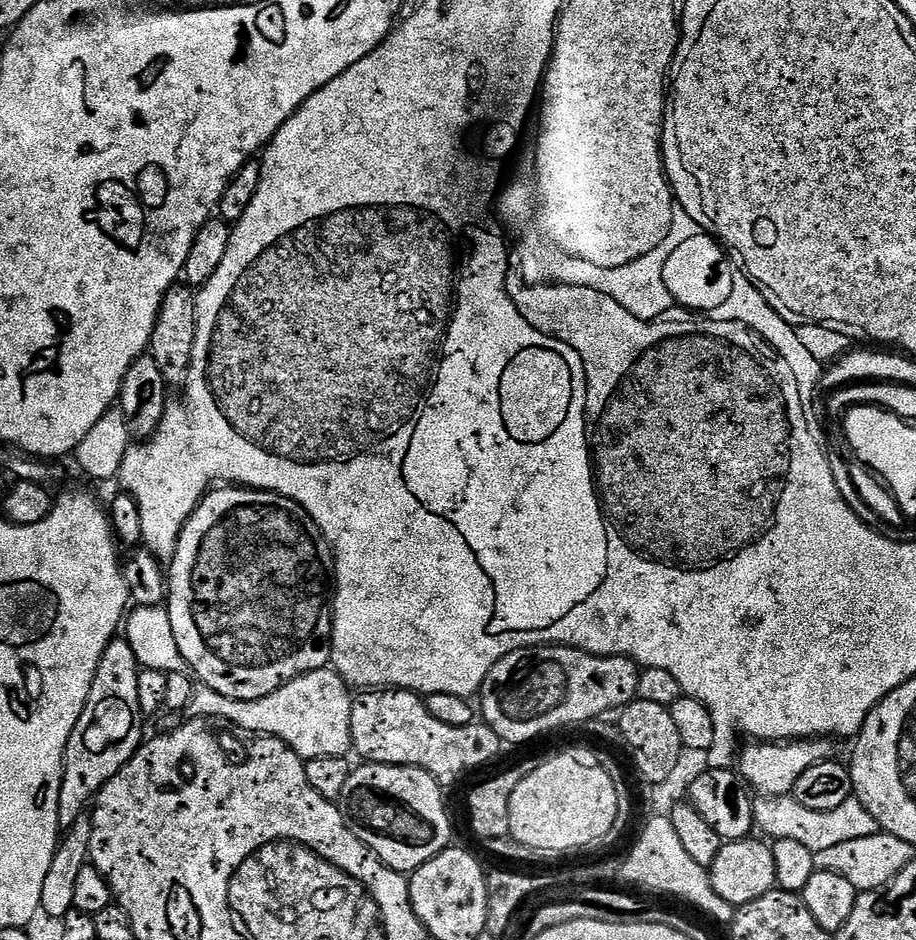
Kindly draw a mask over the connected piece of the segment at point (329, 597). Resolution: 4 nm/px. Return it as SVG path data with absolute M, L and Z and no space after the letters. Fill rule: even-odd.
M213 487L188 515L170 567L166 572L166 607L174 642L182 650L187 671L225 701L266 698L302 674L329 667L336 557L298 502L257 488Z

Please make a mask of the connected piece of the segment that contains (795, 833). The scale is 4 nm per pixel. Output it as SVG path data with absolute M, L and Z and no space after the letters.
M791 795L766 796L757 799L754 804L754 824L757 829L772 835L773 841L793 840L802 842L812 853L818 850L830 850L830 846L839 846L842 842L854 842L854 838L866 838L881 831L879 822L855 798L842 802L838 810L819 812L806 810Z

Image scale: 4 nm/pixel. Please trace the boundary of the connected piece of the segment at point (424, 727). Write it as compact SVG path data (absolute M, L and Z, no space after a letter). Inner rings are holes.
M403 688L361 691L352 702L350 734L355 755L360 755L361 761L421 768L441 786L490 763L502 749L500 736L487 724L445 726L430 714L427 703L417 693L405 692Z

